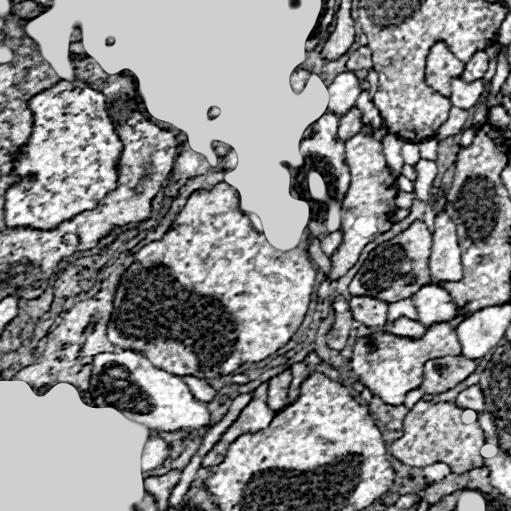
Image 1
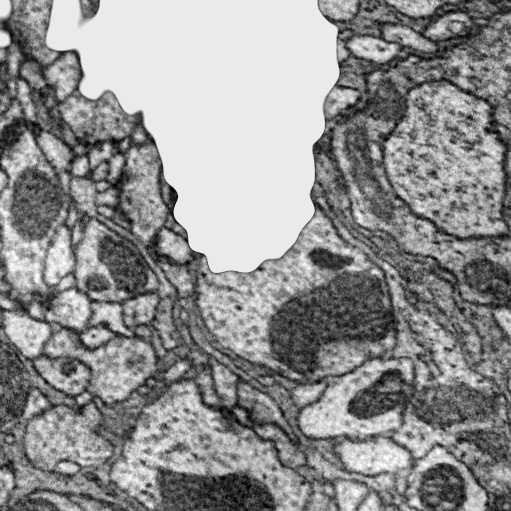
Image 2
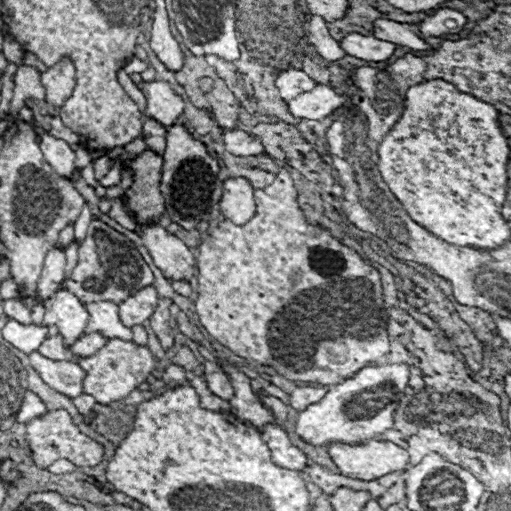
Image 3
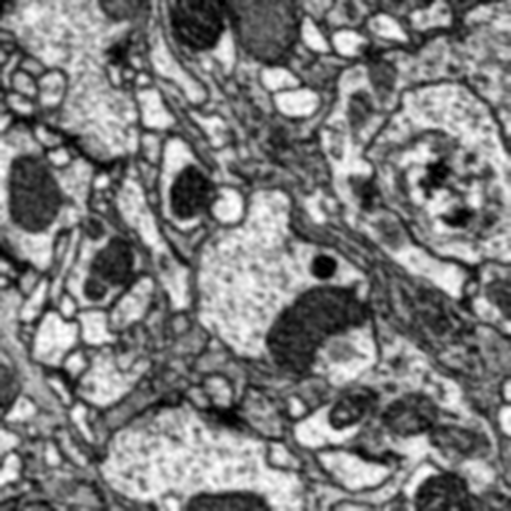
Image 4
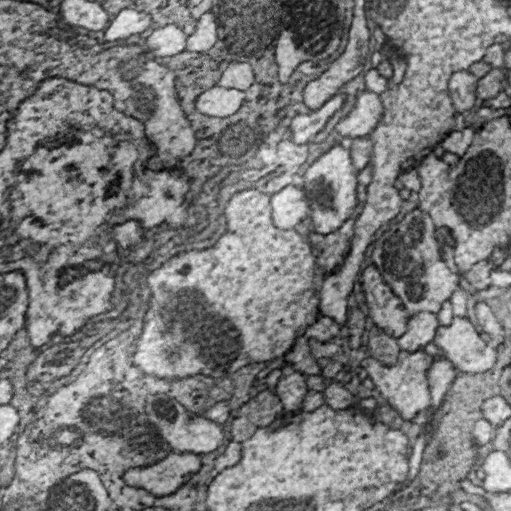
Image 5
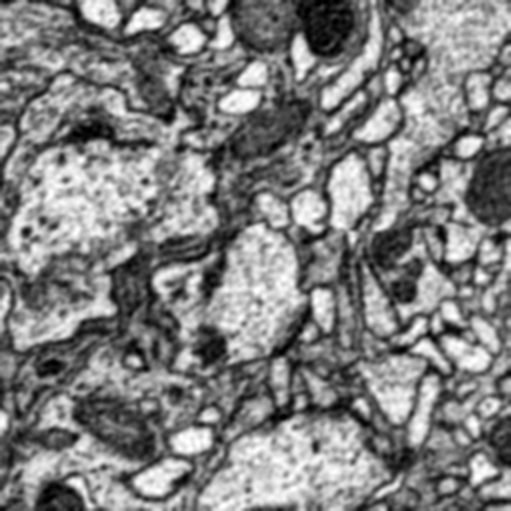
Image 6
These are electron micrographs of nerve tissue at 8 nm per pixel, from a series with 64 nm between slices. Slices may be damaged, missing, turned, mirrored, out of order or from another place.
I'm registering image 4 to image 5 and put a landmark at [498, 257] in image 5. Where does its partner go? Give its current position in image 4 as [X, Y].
[12, 257]

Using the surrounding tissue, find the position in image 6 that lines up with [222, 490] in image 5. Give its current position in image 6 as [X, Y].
[209, 490]

